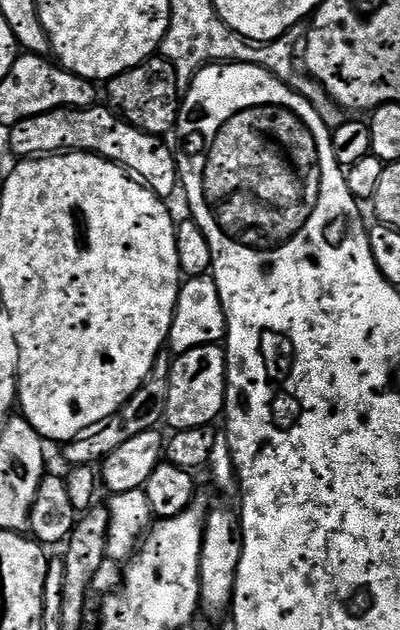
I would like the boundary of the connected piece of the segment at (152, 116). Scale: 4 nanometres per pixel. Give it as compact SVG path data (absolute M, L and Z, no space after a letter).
M153 56L147 62L138 64L138 68L130 68L114 76L106 83L106 90L111 109L134 128L161 136L171 135L175 131L182 92L178 88L178 76L174 68L162 56Z

